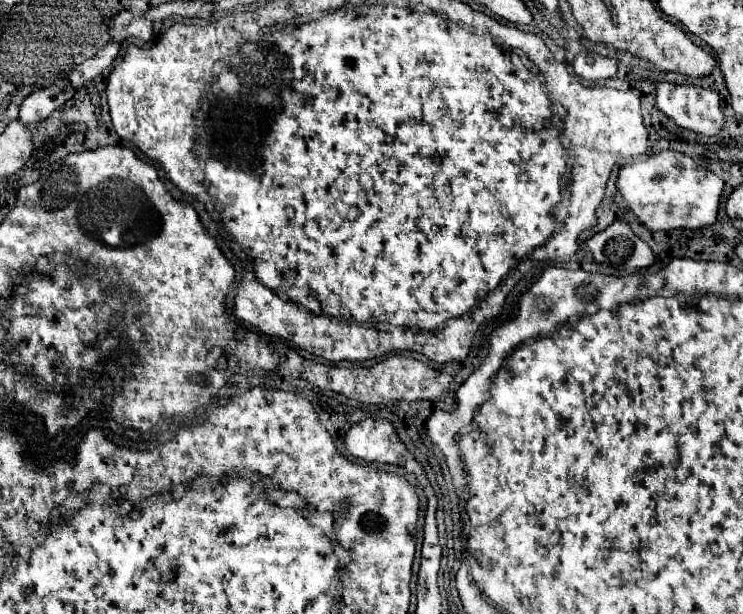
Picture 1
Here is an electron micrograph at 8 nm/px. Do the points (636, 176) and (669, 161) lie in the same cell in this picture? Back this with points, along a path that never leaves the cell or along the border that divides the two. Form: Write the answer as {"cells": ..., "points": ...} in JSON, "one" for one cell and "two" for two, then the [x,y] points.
{"cells":"one","points":[[650,167]]}

